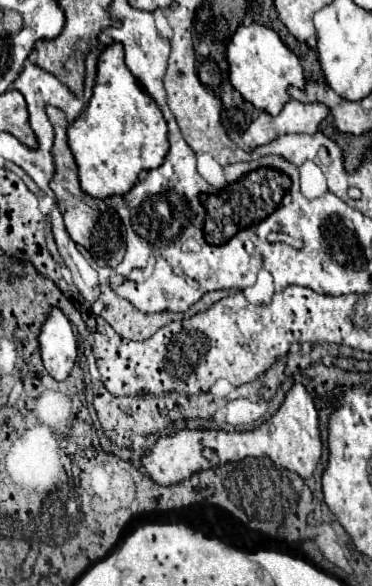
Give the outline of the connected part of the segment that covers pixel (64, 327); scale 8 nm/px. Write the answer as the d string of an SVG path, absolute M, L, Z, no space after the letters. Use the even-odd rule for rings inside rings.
M52 309L40 329L40 353L46 371L56 381L64 381L76 363L76 341L72 327L60 309Z

